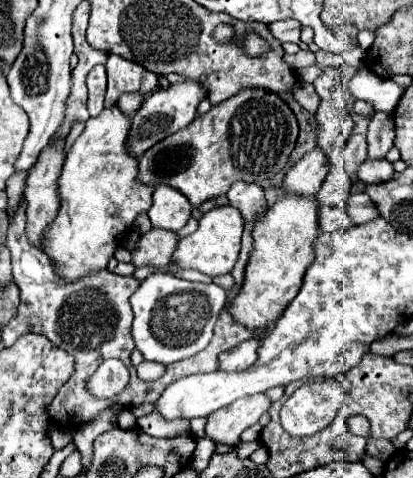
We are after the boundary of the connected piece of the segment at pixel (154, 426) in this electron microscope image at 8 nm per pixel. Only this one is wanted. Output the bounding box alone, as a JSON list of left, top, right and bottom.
[138,412,191,437]

